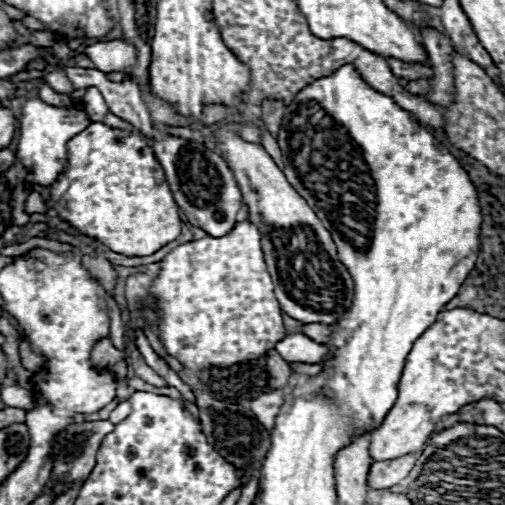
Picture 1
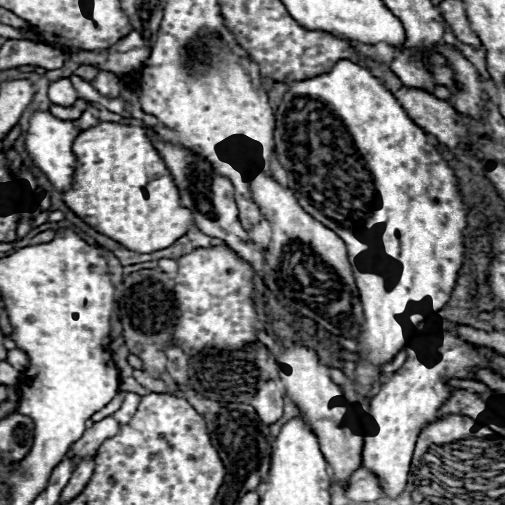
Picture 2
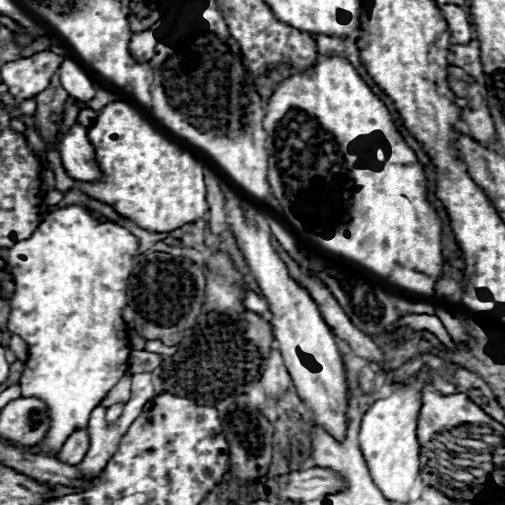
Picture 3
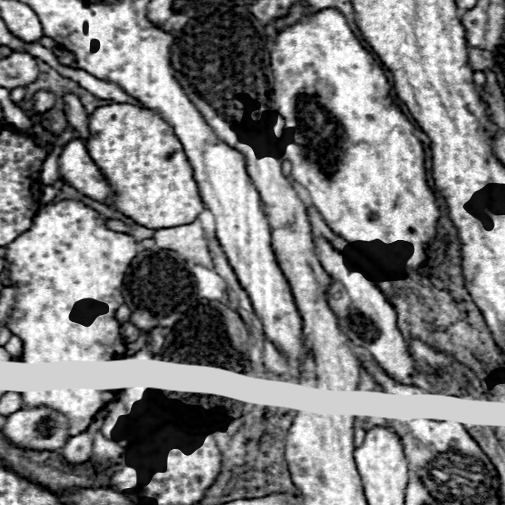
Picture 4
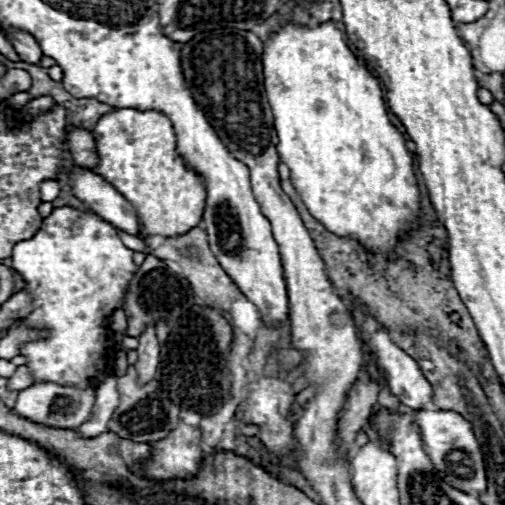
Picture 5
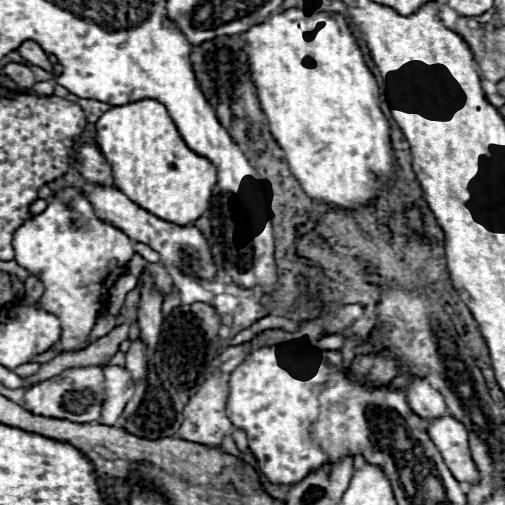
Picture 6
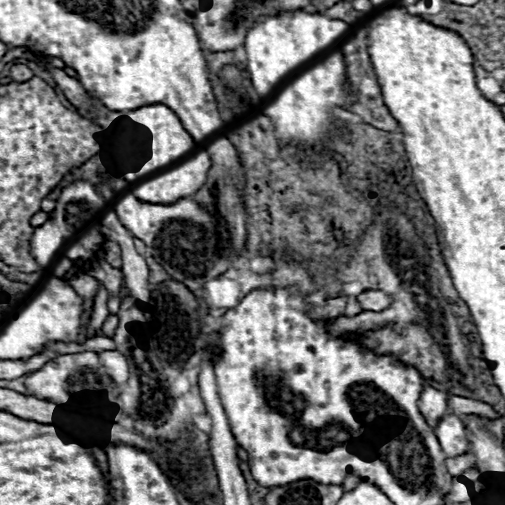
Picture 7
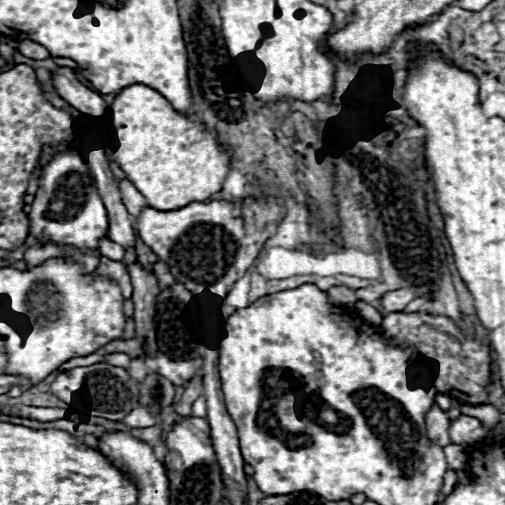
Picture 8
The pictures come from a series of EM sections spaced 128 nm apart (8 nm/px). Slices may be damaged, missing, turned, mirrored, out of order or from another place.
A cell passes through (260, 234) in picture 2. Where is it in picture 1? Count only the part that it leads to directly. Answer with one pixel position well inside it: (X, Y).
(217, 306)

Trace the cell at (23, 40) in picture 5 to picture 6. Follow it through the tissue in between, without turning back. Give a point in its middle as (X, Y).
(34, 54)

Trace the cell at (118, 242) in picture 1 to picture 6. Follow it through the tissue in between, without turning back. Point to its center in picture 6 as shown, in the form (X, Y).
(151, 165)

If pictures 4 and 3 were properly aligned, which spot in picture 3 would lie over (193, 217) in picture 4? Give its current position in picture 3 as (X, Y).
(204, 214)

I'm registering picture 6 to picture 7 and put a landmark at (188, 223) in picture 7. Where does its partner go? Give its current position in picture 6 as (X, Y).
(198, 234)

